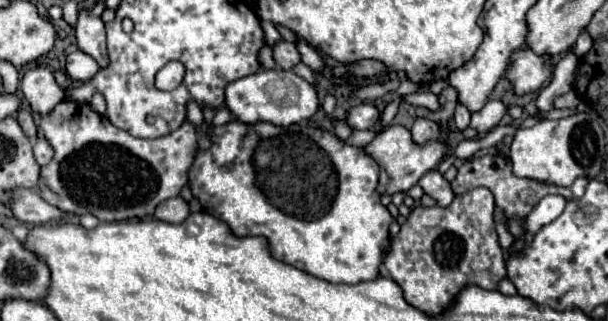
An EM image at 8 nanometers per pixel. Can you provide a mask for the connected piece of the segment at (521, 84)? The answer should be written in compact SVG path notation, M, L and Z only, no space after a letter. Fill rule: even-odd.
M530 48L512 54L512 64L508 66L506 78L512 82L516 94L542 88L548 76L550 76L550 58L536 56Z

